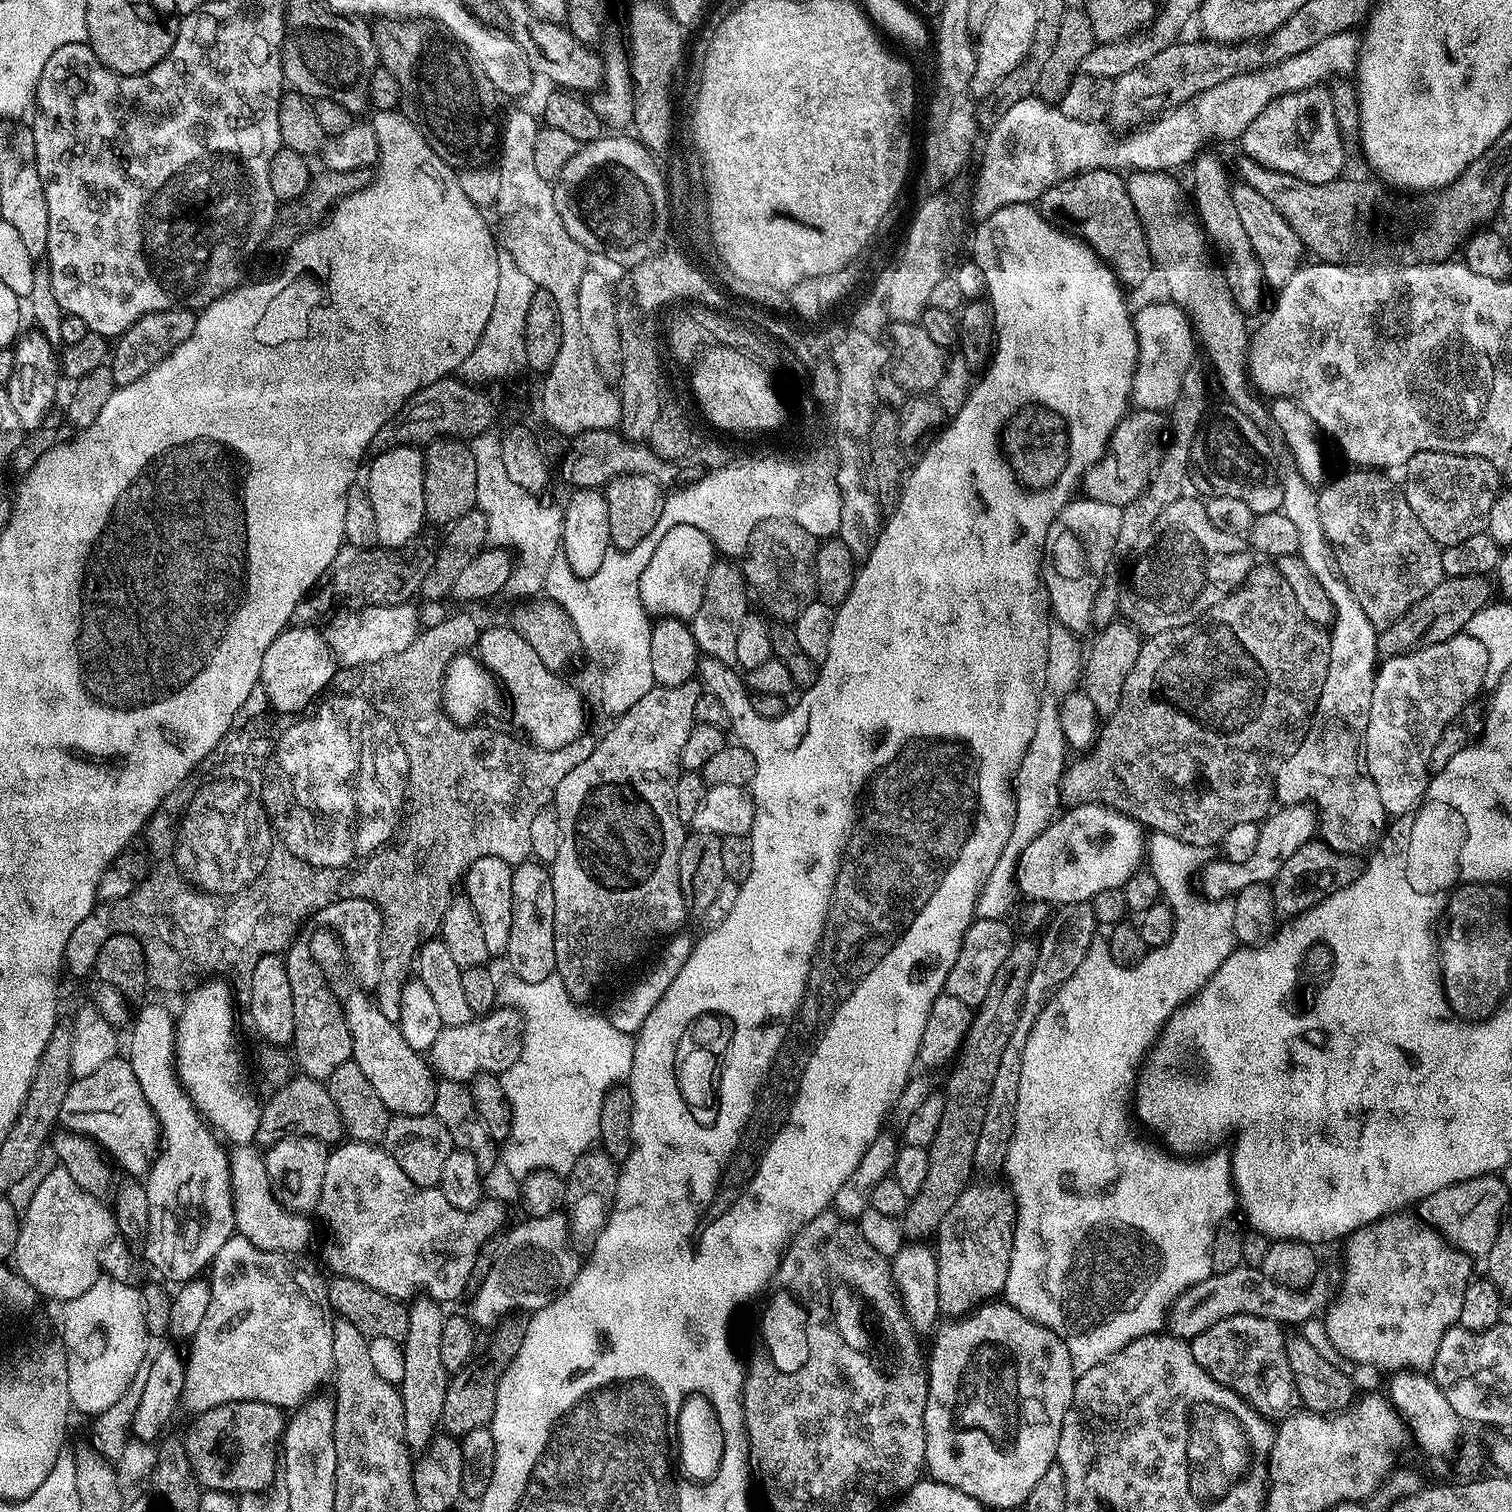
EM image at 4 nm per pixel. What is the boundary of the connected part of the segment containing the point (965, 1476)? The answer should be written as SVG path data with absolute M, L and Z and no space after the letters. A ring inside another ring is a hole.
M985 1302L971 1314L957 1319L955 1322L948 1322L948 1325L944 1329L942 1328L935 1333L937 1336L936 1341L932 1344L932 1356L930 1352L926 1360L928 1397L924 1411L924 1462L927 1475L940 1484L950 1486L954 1490L974 1498L988 1510L1016 1508L1019 1504L1020 1507L1027 1505L1030 1490L1034 1490L1034 1485L1041 1480L1042 1474L1046 1474L1046 1470L1050 1470L1050 1466L1056 1463L1058 1434L1062 1434L1062 1422L1066 1418L1066 1410L1072 1401L1078 1375L1072 1368L1070 1350L1066 1350L1066 1342L1062 1342L1062 1338L1058 1338L1058 1334L1046 1330L1046 1326L1035 1324L1033 1320L1026 1318L1006 1302Z

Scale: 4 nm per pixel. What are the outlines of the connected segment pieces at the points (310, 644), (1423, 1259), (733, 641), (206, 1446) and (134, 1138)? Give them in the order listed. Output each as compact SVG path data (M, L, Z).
M289 626L270 642L266 654L262 658L262 670L260 671L259 687L264 688L270 703L276 707L275 711L280 714L300 714L305 711L308 703L311 705L331 685L332 679L336 677L338 665L336 657L332 655L323 631L319 632L316 626Z
M1401 1210L1383 1216L1373 1224L1359 1228L1343 1241L1344 1277L1340 1293L1322 1316L1333 1353L1345 1356L1368 1368L1381 1368L1387 1374L1397 1372L1427 1373L1438 1354L1446 1330L1457 1327L1462 1314L1462 1300L1474 1279L1473 1257L1445 1240L1431 1224L1411 1211Z
M717 562L712 565L708 577L706 578L706 586L704 587L704 593L702 594L702 606L698 606L698 614L694 614L690 621L690 627L694 638L696 639L697 649L701 653L707 656L714 656L718 658L720 662L726 662L727 664L735 665L738 658L738 626L742 626L742 618L746 618L750 614L750 608L748 608L748 596L750 600L750 592L746 587L746 581L742 575L741 569L736 568L735 563Z
M239 1400L214 1406L199 1413L182 1439L182 1450L192 1467L192 1473L204 1490L217 1492L246 1493L262 1492L269 1487L272 1479L278 1476L278 1445L284 1434L286 1416L281 1409L257 1400Z
M120 1054L102 1062L102 1066L94 1070L94 1074L86 1074L69 1083L66 1098L62 1098L59 1123L69 1132L79 1132L80 1135L89 1136L96 1141L113 1161L116 1159L129 1172L127 1175L132 1178L143 1177L151 1168L158 1151L158 1141L162 1136L157 1116L152 1111L150 1102L146 1100L146 1094L142 1094L142 1086L138 1086L138 1078L134 1078L130 1062Z

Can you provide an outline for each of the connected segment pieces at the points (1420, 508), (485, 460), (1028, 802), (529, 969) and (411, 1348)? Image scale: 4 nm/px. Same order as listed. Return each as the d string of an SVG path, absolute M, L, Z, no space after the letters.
M1420 451L1407 461L1404 471L1404 497L1436 544L1445 548L1487 529L1490 510L1502 488L1502 474L1495 461L1478 455Z
M492 435L475 437L471 445L474 462L478 466L476 508L483 512L486 518L489 541L495 547L511 550L514 553L514 567L502 596L503 599L512 600L511 602L520 602L544 591L550 561L562 548L560 539L564 513L557 509L555 512L554 509L539 504L536 501L539 499L533 493L522 490L522 486L514 486L514 482L506 475L506 466L502 462L501 437Z
M1056 622L1048 629L1048 645L1046 646L1046 682L1040 697L1038 710L1038 726L1034 726L1034 738L1030 738L1026 754L1018 766L1014 777L1014 795L1016 809L1014 810L1014 830L1010 830L1010 839L998 857L994 870L990 870L990 878L982 886L978 894L975 917L980 920L1005 919L1008 912L1018 901L1016 886L1016 871L1027 847L1034 842L1034 838L1041 836L1045 830L1057 819L1061 811L1060 780L1064 777L1066 759L1066 743L1064 741L1062 724L1059 722L1058 705L1069 694L1071 684L1079 685L1084 671L1086 659L1085 649L1080 649L1081 637L1077 633Z
M535 858L524 860L512 869L514 882L514 922L510 926L510 942L506 953L506 961L512 969L511 975L522 982L542 982L542 978L550 978L556 970L554 958L554 886L551 871Z
M427 1294L418 1296L407 1307L407 1333L401 1343L405 1369L403 1380L398 1386L404 1408L405 1440L412 1450L426 1448L437 1433L438 1425L443 1419L446 1390L450 1379L450 1373L442 1363L441 1352L445 1309L442 1310L443 1305Z

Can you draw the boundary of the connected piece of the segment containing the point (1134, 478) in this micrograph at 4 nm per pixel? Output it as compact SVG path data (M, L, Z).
M1145 408L1129 411L1128 415L1122 417L1118 426L1112 431L1112 437L1108 439L1108 446L1104 450L1104 456L1084 473L1082 477L1083 495L1094 502L1110 502L1110 506L1118 506L1123 509L1128 503L1134 501L1146 487L1148 479L1160 461L1162 453L1160 431L1163 433L1165 428L1166 416L1164 412L1155 412Z

